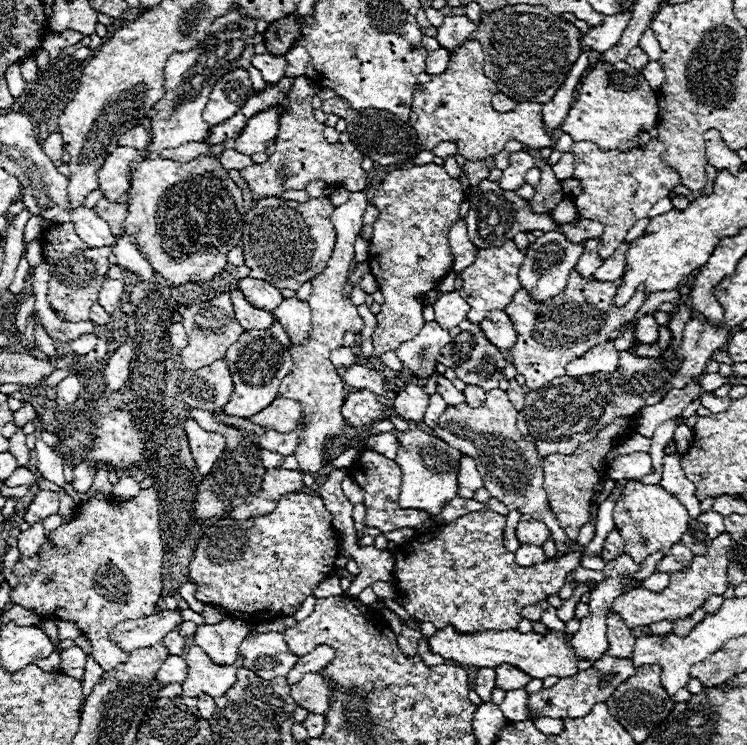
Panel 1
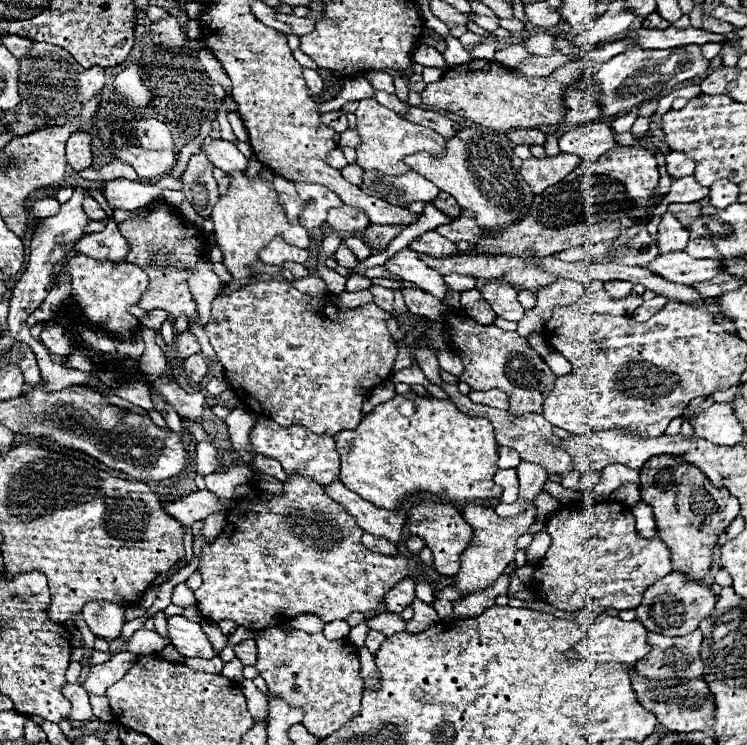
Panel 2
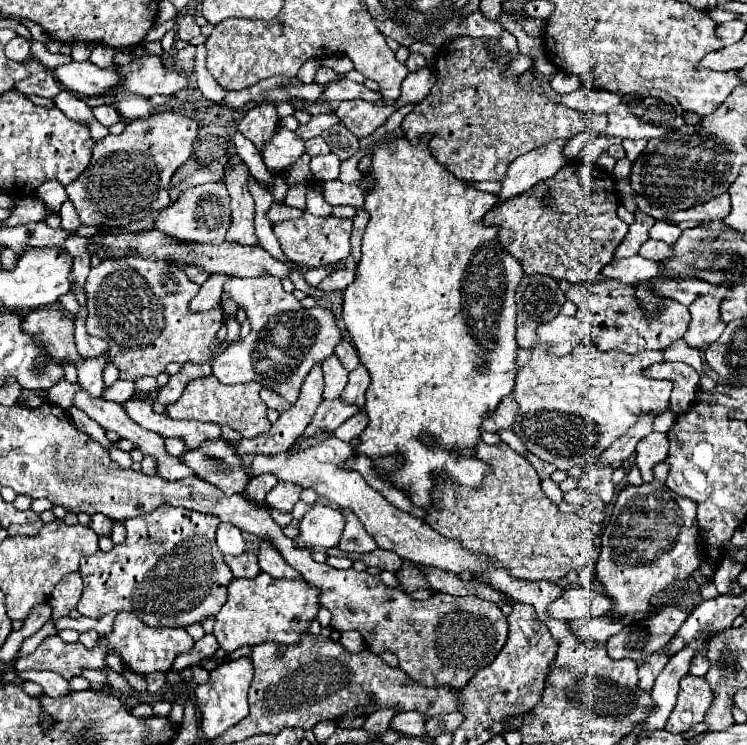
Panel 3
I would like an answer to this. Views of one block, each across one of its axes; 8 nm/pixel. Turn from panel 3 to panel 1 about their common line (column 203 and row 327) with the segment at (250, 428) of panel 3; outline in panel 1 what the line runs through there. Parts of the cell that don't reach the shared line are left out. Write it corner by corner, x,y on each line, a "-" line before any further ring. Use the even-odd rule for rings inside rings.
438,164
392,170
376,190
372,204
380,214
374,222
368,256
370,274
376,278
378,288
384,294
382,310
376,316
378,326
372,334
376,356
396,350
396,346
420,332
424,324
424,296
442,282
454,262
448,232
460,218
462,200
464,190
460,182

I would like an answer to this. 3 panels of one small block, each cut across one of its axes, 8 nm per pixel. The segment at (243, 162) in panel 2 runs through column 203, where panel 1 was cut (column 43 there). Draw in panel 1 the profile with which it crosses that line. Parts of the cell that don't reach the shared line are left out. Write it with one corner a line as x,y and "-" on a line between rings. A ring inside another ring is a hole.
52,132
46,142
42,144
42,150
44,154
48,154
52,160
60,160
62,154
64,154
64,140
62,140
62,134
60,132

